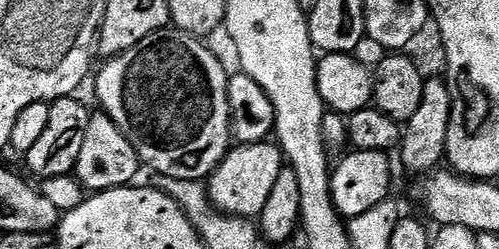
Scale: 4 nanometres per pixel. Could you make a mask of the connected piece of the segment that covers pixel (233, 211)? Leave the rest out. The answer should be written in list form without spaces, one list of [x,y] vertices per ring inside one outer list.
[[[274,141],[243,143],[231,146],[226,156],[208,176],[209,197],[214,206],[227,215],[241,216],[253,220],[261,215],[276,177],[280,177],[284,166],[282,148]]]

